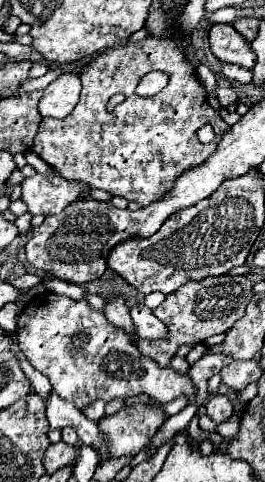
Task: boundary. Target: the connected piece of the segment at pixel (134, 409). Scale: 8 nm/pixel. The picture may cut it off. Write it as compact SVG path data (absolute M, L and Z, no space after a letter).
M141 403L127 405L115 415L105 417L103 421L99 421L99 427L107 435L111 455L123 457L137 455L139 449L143 449L151 441L165 419L167 417L159 407L155 407L153 403Z

